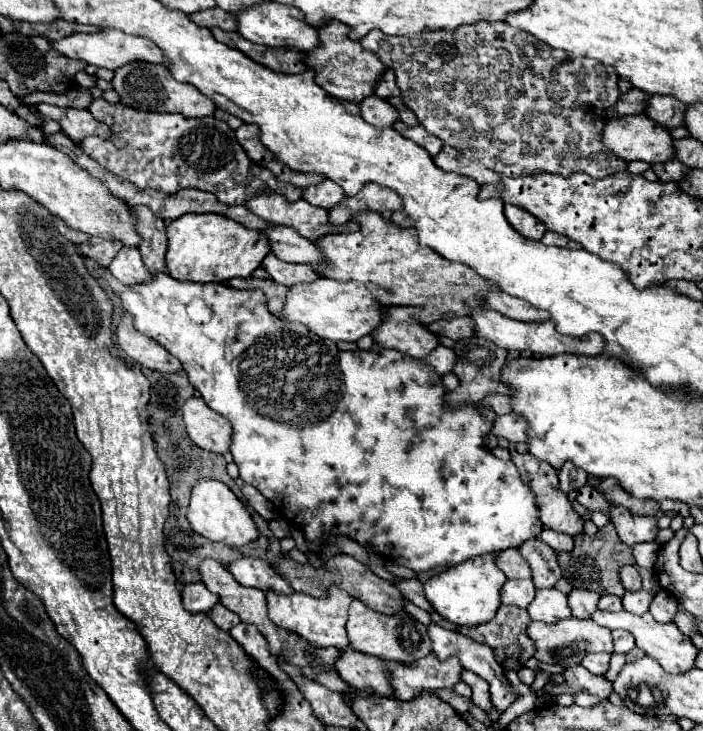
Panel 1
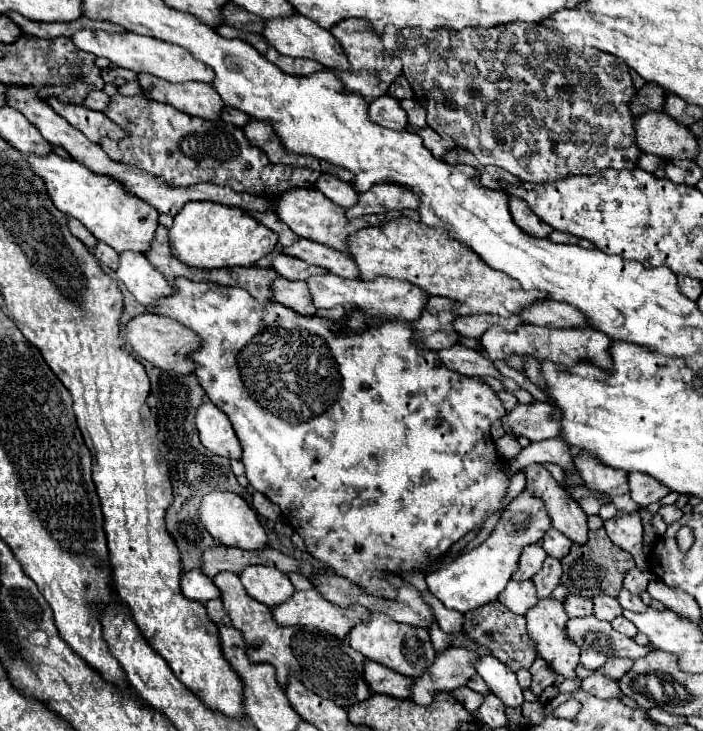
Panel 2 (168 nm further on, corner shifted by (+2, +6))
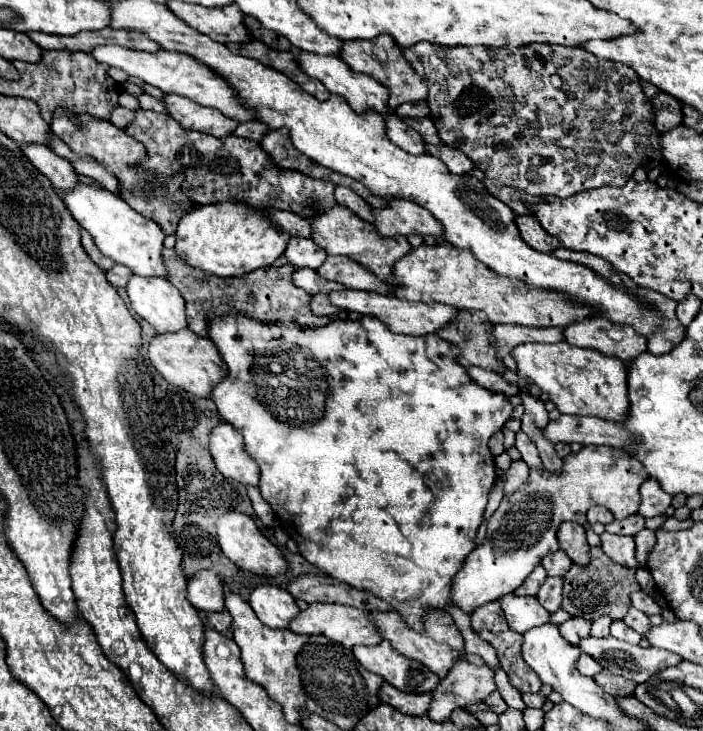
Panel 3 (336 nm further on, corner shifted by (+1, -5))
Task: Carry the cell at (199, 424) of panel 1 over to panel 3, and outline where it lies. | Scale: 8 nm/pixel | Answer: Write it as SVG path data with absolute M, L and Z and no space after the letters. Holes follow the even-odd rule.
M220 423L210 435L210 453L214 457L216 469L234 481L244 485L258 485L260 471L254 459L246 453L242 435L230 425Z

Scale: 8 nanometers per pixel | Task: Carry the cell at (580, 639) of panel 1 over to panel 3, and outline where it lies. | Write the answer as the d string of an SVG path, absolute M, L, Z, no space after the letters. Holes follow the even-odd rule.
M588 637L588 639L582 639L580 641L580 649L588 655L592 655L606 671L614 673L614 675L622 675L626 679L632 679L636 683L646 683L654 673L658 673L664 665L670 667L670 665L678 665L682 661L680 655L674 655L670 651L664 651L664 649L656 649L656 647L640 647L640 645L630 645L626 641L618 641L614 637L602 637L602 639L596 639L596 637Z

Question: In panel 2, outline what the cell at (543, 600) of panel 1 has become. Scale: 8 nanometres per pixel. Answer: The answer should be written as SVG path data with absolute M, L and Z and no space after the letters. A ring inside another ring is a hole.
M539 598L539 602L529 608L527 632L537 644L537 654L551 664L555 672L569 678L575 676L575 666L579 664L579 648L565 640L567 612L563 602L555 598Z

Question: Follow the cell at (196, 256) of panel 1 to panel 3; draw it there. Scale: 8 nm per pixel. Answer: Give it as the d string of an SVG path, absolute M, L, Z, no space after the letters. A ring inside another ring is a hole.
M212 203L206 207L196 205L180 219L174 249L192 267L218 277L236 277L272 265L284 253L288 239L286 231L270 223L266 209L246 207L244 203Z

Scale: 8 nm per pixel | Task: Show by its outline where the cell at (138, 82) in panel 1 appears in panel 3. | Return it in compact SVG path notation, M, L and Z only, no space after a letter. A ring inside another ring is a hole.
M166 95L162 101L168 109L168 115L172 115L184 129L192 129L192 131L200 131L224 139L232 135L234 129L238 127L238 121L224 117L216 109L206 109L186 97Z

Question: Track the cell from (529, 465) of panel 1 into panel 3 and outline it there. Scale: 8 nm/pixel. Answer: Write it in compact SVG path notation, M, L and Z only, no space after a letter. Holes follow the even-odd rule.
M562 523L558 533L560 549L572 559L576 565L590 563L590 545L586 541L586 531L578 523Z

